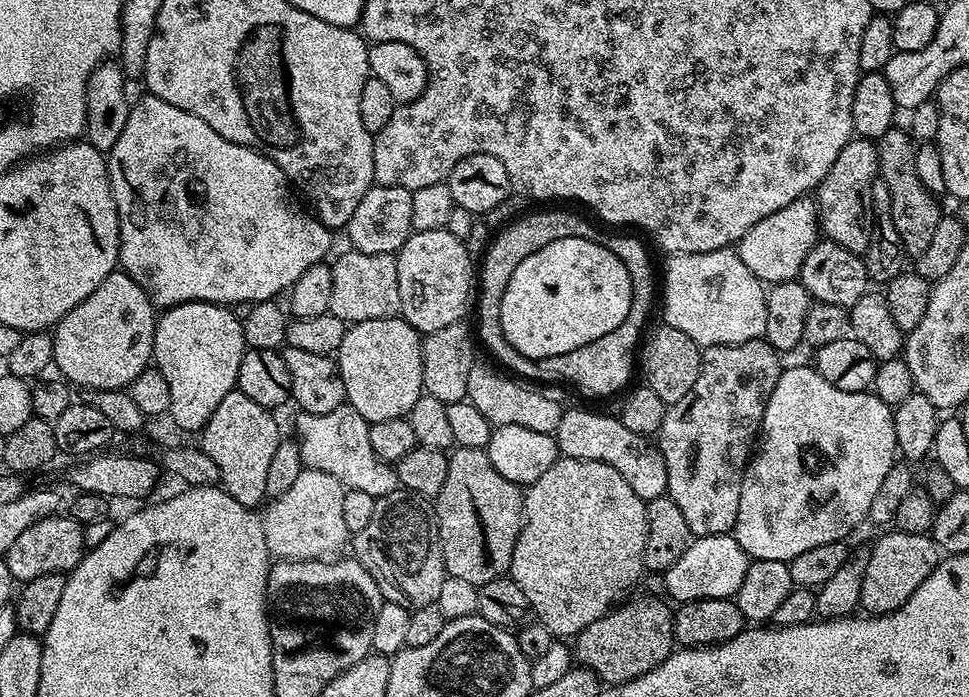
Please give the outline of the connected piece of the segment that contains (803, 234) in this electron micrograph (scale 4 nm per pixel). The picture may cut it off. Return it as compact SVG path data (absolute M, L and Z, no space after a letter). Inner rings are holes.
M801 198L790 202L790 206L782 206L782 210L774 210L774 214L770 214L770 218L762 218L758 226L750 226L739 242L738 251L746 270L771 286L799 277L802 262L806 262L806 254L810 254L820 235L815 199Z

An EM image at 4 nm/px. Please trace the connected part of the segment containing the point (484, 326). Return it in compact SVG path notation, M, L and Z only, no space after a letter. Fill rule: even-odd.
M560 206L555 208L558 209L530 212L516 219L504 227L485 250L484 260L481 264L479 261L478 264L476 294L478 322L474 324L476 336L481 345L484 343L488 347L489 354L493 356L489 357L501 369L507 370L517 378L523 378L528 382L539 382L541 385L560 384L565 380L566 383L573 384L578 391L585 392L588 396L606 396L620 389L629 380L632 372L634 374L639 345L645 331L644 326L654 302L654 292L656 290L657 293L658 290L657 283L656 286L654 284L654 270L645 246L636 237L628 234L599 232L588 219L576 216L574 211L562 210L560 208L563 207ZM580 237L605 245L626 266L631 282L630 312L626 314L620 326L604 334L602 338L594 338L594 342L586 346L578 346L578 350L570 350L572 356L558 354L554 358L541 360L526 358L518 354L518 350L514 350L514 346L506 342L506 334L502 334L501 304L506 285L510 282L514 270L518 270L518 262L542 250L542 246L548 246L563 238Z

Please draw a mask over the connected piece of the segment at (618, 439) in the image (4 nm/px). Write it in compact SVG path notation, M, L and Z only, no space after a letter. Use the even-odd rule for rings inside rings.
M568 408L560 420L558 429L558 452L560 456L579 456L594 462L606 462L626 478L634 494L651 498L665 495L664 459L659 447L651 439L641 438L618 422L615 415L592 416L588 408Z

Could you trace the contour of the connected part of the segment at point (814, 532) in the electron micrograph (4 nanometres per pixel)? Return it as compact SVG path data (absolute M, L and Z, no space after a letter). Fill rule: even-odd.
M785 367L781 371L774 390L768 395L768 401L764 407L764 417L758 433L758 451L749 459L748 467L744 469L742 494L738 498L738 518L734 529L738 546L742 546L742 550L752 560L783 560L787 562L814 546L822 546L826 542L848 538L848 535L860 523L865 523L870 510L870 501L874 499L878 486L882 486L886 474L894 467L897 460L898 453L896 451L896 439L894 438L892 408L886 402L879 400L875 391L847 392L846 390L838 390L838 386L830 386L830 382L826 382L826 378L822 378L822 374L818 374L815 367Z

